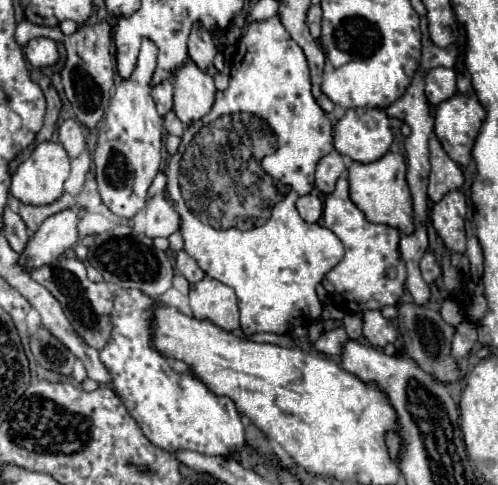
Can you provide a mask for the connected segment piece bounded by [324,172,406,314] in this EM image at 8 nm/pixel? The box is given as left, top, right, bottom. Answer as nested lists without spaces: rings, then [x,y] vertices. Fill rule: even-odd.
[[[346,172],[338,178],[334,192],[330,192],[324,200],[324,226],[342,240],[346,250],[340,264],[334,270],[330,270],[324,278],[324,288],[328,290],[328,294],[332,294],[336,304],[356,314],[362,314],[366,310],[382,310],[384,306],[396,306],[404,294],[406,280],[406,268],[400,262],[398,254],[400,232],[392,226],[372,224],[366,220],[366,216],[356,208],[356,204],[348,196]]]

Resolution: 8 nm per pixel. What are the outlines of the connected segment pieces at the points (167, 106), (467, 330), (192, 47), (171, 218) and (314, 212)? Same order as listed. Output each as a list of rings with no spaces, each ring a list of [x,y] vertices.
[[[162,80],[160,84],[154,86],[152,90],[152,98],[158,106],[158,114],[166,116],[172,110],[172,80]]]
[[[462,322],[462,324],[456,326],[456,334],[454,334],[454,340],[452,340],[450,354],[456,360],[464,358],[470,352],[470,348],[474,346],[474,342],[476,342],[476,326],[470,324],[470,322]]]
[[[194,24],[188,38],[188,56],[198,68],[208,68],[218,52],[218,46],[212,40],[212,34],[202,26]]]
[[[154,196],[146,204],[146,236],[156,238],[164,236],[168,238],[170,234],[178,232],[180,228],[180,216],[176,210],[168,204],[164,196]]]
[[[316,192],[298,198],[296,208],[306,222],[318,222],[322,218],[322,200],[318,198]]]

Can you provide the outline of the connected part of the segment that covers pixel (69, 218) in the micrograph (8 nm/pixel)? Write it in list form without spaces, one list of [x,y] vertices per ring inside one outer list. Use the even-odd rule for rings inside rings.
[[[62,210],[42,222],[38,232],[28,240],[24,252],[20,254],[20,266],[28,272],[46,266],[60,258],[68,248],[78,242],[78,212]]]

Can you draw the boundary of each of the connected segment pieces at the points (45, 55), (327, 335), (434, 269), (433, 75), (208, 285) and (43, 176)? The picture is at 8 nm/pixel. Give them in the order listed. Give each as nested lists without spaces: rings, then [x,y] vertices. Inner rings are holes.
[[[34,38],[28,42],[28,46],[24,48],[24,54],[28,58],[28,62],[34,68],[44,68],[44,66],[52,66],[58,60],[58,48],[56,42],[50,38]]]
[[[336,328],[336,330],[330,330],[330,332],[324,332],[316,342],[314,342],[314,348],[322,354],[328,354],[328,356],[338,356],[340,354],[340,348],[344,346],[344,342],[348,340],[344,328]]]
[[[426,252],[424,256],[422,256],[422,260],[420,260],[420,270],[422,270],[422,276],[424,276],[424,280],[428,282],[428,284],[432,284],[442,272],[440,272],[440,264],[436,262],[436,258],[434,258],[434,254],[432,252]]]
[[[432,68],[426,74],[426,98],[432,106],[448,100],[456,92],[456,74],[448,68]]]
[[[206,276],[190,286],[188,300],[196,320],[210,320],[226,332],[240,328],[238,298],[230,286]]]
[[[40,142],[12,174],[10,192],[24,204],[32,204],[32,206],[52,204],[62,196],[62,184],[68,176],[70,176],[70,158],[64,152],[64,146],[56,142]]]

